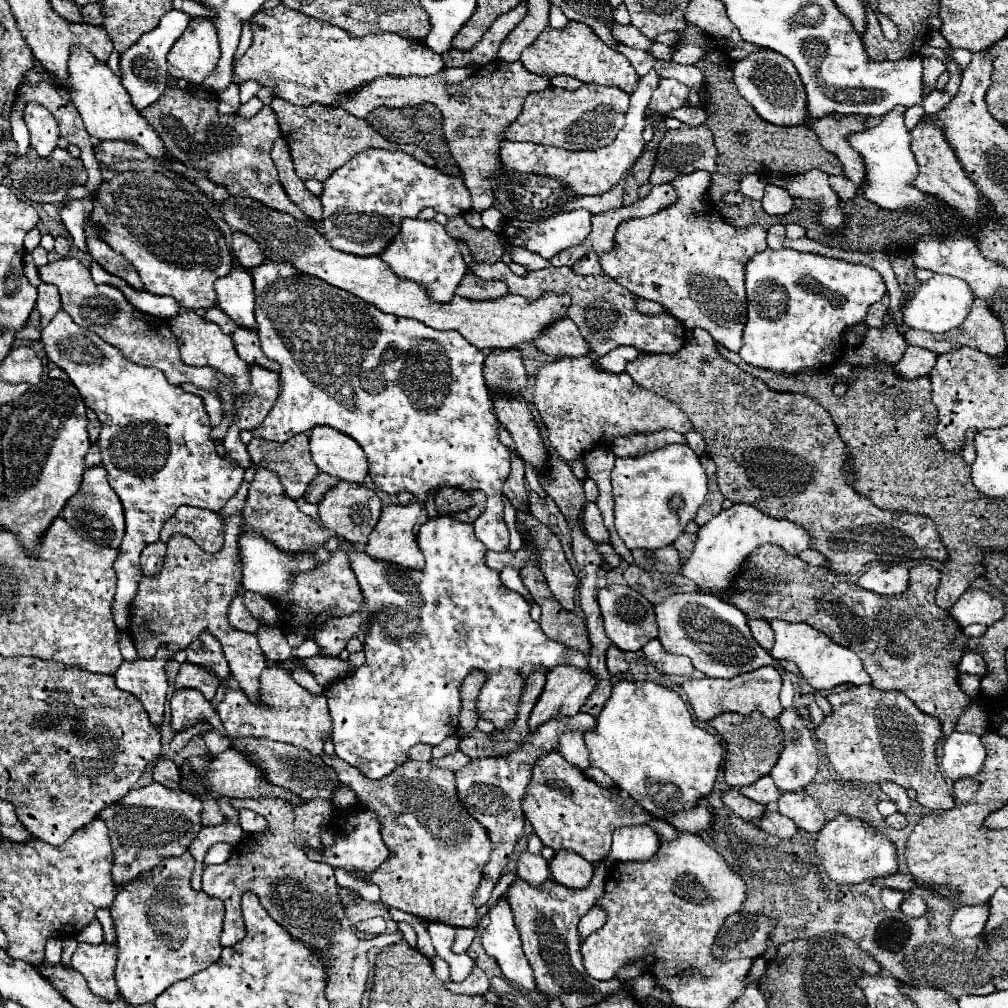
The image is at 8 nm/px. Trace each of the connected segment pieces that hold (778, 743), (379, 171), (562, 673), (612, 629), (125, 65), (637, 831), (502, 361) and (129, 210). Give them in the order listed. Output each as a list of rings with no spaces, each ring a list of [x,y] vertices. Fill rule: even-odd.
[[[760,711],[752,715],[738,715],[738,713],[722,713],[716,715],[710,725],[724,737],[726,741],[726,783],[730,787],[746,787],[752,785],[756,779],[770,773],[770,769],[776,765],[780,751],[784,749],[784,733],[780,729],[780,723],[776,719],[764,717]]]
[[[368,147],[352,161],[332,171],[322,183],[324,217],[320,223],[322,235],[342,253],[370,257],[380,255],[398,235],[400,223],[406,217],[418,217],[424,207],[432,207],[448,217],[470,211],[472,199],[462,175],[446,175],[436,167],[428,167],[402,151]]]
[[[572,665],[554,667],[546,675],[544,691],[530,713],[530,731],[536,731],[542,723],[558,719],[560,715],[576,715],[594,685],[596,679],[592,673],[580,671]]]
[[[614,585],[614,587],[604,587],[598,591],[598,603],[602,609],[604,617],[604,629],[606,635],[612,639],[612,643],[622,649],[622,651],[640,651],[650,639],[658,637],[658,627],[656,627],[656,615],[654,615],[654,605],[648,603],[640,593],[626,585]]]
[[[172,9],[168,15],[162,17],[162,21],[158,23],[156,29],[144,33],[126,53],[120,55],[120,67],[122,67],[122,85],[126,87],[128,95],[132,97],[132,103],[138,111],[142,111],[144,107],[152,105],[158,100],[166,89],[168,83],[168,71],[166,71],[166,57],[172,49],[172,45],[176,43],[176,39],[184,33],[184,29],[188,27],[188,23],[196,19],[188,13],[176,11]]]
[[[646,825],[622,827],[613,833],[612,846],[606,857],[606,869],[611,871],[616,863],[646,861],[654,857],[660,847],[660,837]]]
[[[492,349],[484,361],[484,379],[490,395],[522,397],[528,387],[528,375],[520,349]]]
[[[126,171],[104,181],[94,197],[92,221],[104,225],[104,239],[114,251],[122,253],[140,273],[144,289],[152,295],[170,295],[180,307],[210,309],[216,303],[214,281],[232,271],[232,255],[218,225],[208,217],[204,207],[186,191],[174,185],[172,179],[156,171]]]

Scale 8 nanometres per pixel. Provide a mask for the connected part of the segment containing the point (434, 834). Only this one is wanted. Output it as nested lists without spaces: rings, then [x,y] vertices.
[[[322,755],[322,759],[356,793],[360,807],[376,813],[380,819],[382,839],[390,855],[372,873],[372,879],[368,877],[368,883],[380,887],[380,901],[430,923],[440,921],[454,927],[480,925],[482,919],[478,921],[474,895],[482,881],[484,865],[490,861],[492,841],[484,827],[460,805],[454,773],[432,763],[408,761],[388,777],[374,781],[340,761],[340,757]]]

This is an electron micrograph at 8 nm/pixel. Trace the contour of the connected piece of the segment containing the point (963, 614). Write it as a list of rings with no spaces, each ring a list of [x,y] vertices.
[[[968,589],[954,603],[950,614],[952,617],[954,615],[954,619],[963,628],[967,637],[980,637],[986,632],[987,626],[1004,617],[1004,605],[1000,599],[988,595],[980,589]]]

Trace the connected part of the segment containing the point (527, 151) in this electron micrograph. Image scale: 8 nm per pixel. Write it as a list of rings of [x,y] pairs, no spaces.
[[[650,71],[644,75],[636,87],[636,91],[630,97],[630,109],[626,111],[626,125],[618,133],[612,145],[600,147],[596,151],[566,151],[558,147],[548,147],[548,145],[536,145],[536,143],[516,143],[516,141],[502,141],[500,143],[500,171],[506,173],[510,179],[500,183],[494,189],[494,203],[506,207],[508,211],[518,213],[518,207],[514,199],[510,197],[508,185],[516,183],[532,173],[536,175],[546,175],[552,179],[558,179],[574,197],[584,197],[584,195],[602,195],[610,191],[612,187],[618,185],[618,181],[624,177],[624,173],[630,169],[630,165],[642,155],[644,149],[644,139],[642,139],[642,129],[646,125],[646,107],[650,103],[652,91],[658,87],[658,73]]]

